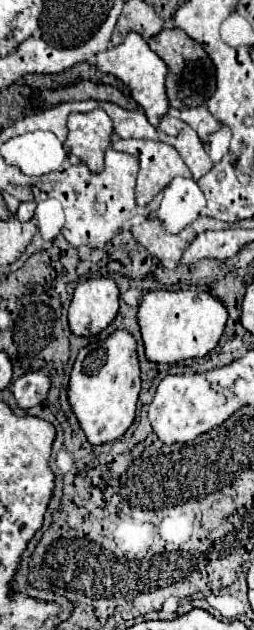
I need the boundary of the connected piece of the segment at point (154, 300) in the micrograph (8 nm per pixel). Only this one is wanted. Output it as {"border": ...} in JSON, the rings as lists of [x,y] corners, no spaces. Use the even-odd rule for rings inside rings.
{"border":[[[154,290],[142,296],[138,314],[136,314],[146,358],[156,364],[174,364],[188,358],[202,358],[212,348],[216,348],[228,312],[222,302],[208,292],[190,292],[190,290]]]}

